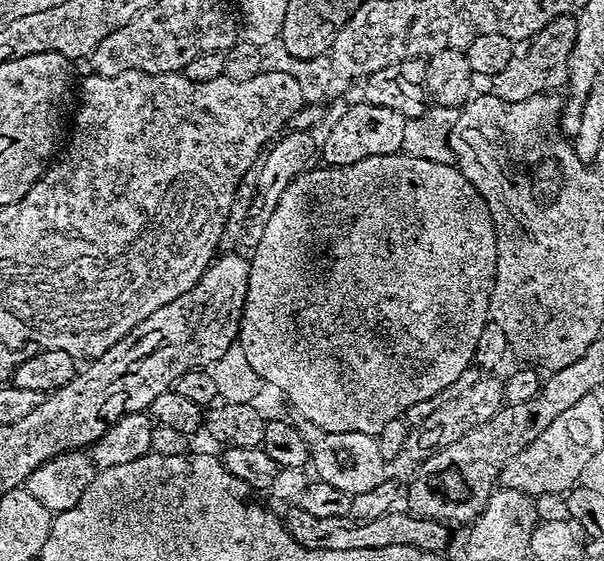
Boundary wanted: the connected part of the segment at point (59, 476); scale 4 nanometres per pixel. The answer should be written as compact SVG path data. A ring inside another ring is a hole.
M147 411L120 412L108 423L104 431L83 444L72 447L70 451L50 458L26 478L23 492L38 502L42 510L46 510L54 518L74 510L78 502L82 502L82 494L86 494L86 486L94 482L94 478L102 470L110 466L118 466L122 462L134 462L142 458L150 450L150 430L154 421Z

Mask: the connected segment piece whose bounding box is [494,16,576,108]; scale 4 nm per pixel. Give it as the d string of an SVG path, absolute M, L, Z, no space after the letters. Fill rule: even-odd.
M571 16L558 18L550 22L550 26L531 34L525 40L519 41L513 50L513 58L503 73L495 77L495 103L505 104L513 108L516 104L524 104L527 100L543 97L543 92L551 84L559 85L564 78L566 60L570 58L570 46L574 46L574 30L576 21Z

